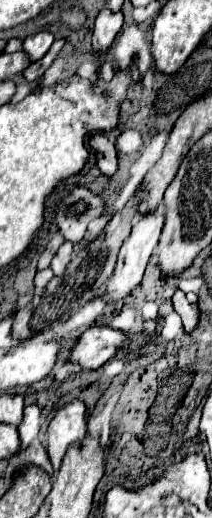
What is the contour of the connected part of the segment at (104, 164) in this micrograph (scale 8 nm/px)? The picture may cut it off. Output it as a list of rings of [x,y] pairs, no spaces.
[[[95,133],[89,137],[89,145],[95,151],[97,167],[103,175],[111,177],[117,171],[117,149],[115,143],[105,133]]]

